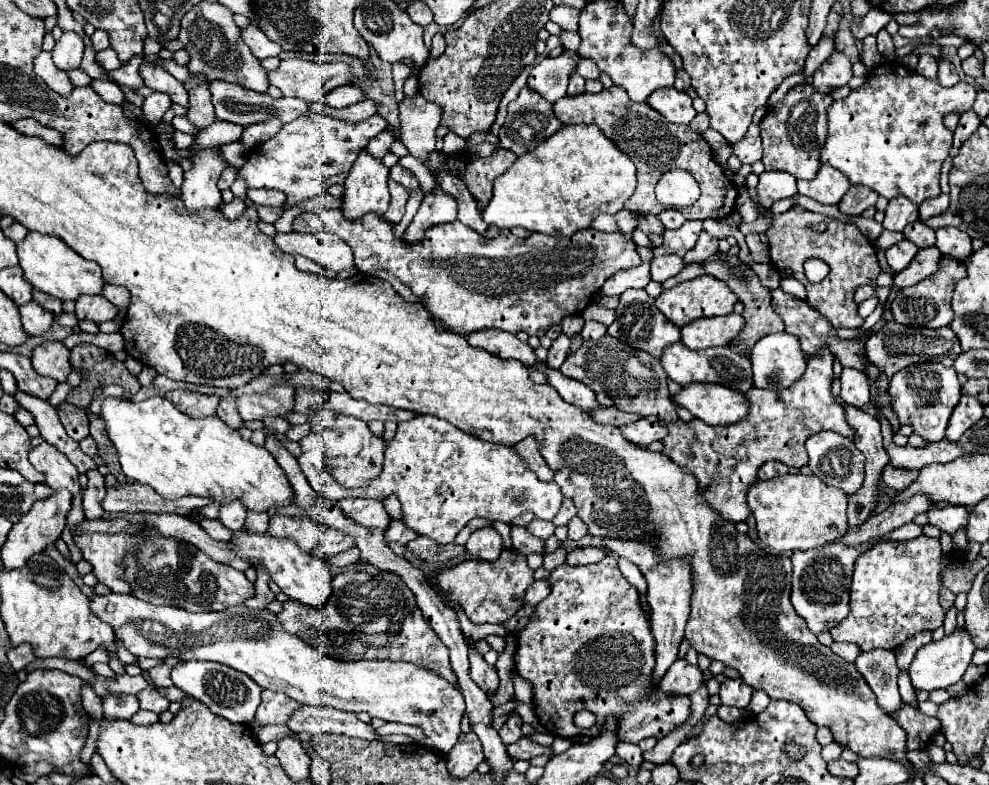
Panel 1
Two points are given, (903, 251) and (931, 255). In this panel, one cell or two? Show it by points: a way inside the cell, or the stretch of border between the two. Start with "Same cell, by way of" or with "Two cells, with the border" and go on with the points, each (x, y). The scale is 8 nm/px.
Two cells, with the border (895, 274), (898, 272), (902, 272), (904, 268), (908, 267), (908, 264), (912, 262), (914, 256), (916, 256), (916, 254), (919, 252), (919, 249)

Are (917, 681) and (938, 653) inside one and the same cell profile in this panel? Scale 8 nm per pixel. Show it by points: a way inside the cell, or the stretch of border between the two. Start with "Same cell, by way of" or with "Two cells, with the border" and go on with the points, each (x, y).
Same cell, by way of (927, 666)

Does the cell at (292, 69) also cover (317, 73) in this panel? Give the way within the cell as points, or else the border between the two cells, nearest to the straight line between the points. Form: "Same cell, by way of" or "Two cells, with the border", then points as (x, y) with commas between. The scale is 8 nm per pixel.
Same cell, by way of (304, 69)

